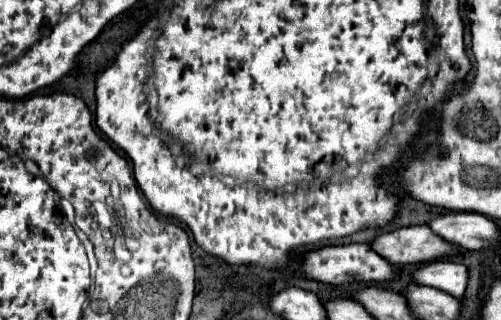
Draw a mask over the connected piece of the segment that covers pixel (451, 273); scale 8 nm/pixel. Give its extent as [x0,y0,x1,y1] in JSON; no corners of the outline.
[414,261,470,297]

